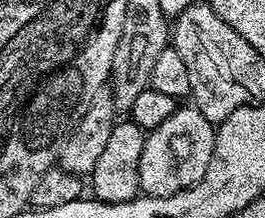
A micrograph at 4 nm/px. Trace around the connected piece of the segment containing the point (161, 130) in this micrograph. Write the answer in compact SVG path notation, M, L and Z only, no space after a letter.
M178 107L168 119L164 119L164 123L146 133L144 151L140 155L139 190L147 197L167 197L195 185L204 171L208 171L215 132L215 126L204 119L198 109Z

